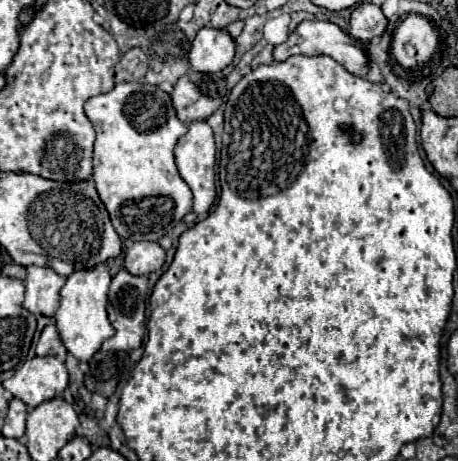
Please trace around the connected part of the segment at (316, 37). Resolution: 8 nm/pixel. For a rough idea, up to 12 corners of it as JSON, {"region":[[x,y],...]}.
{"region":[[302,21],[274,61],[328,55],[364,77],[362,43],[330,21]]}

